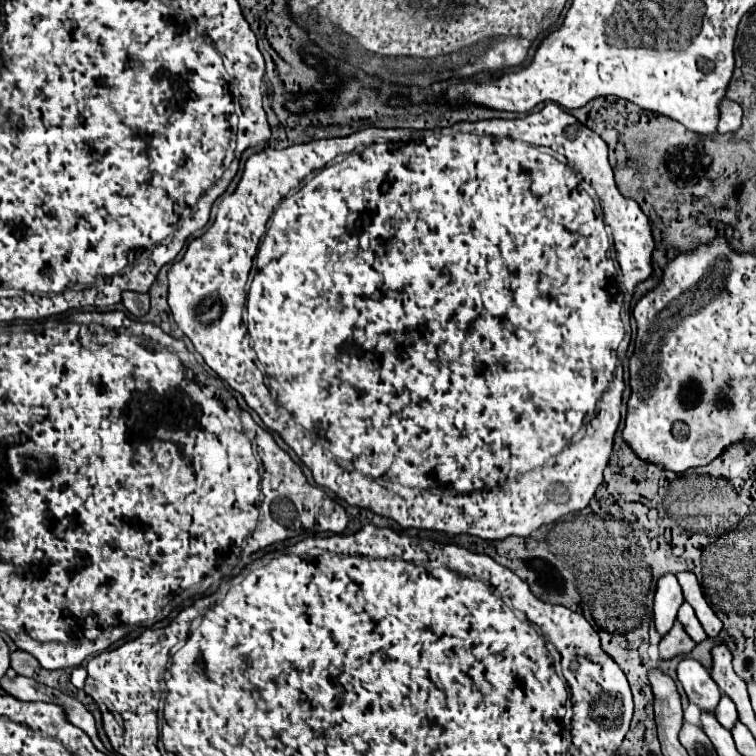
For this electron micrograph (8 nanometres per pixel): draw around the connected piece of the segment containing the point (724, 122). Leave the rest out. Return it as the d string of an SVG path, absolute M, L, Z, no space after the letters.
M722 101L722 105L718 105L720 111L720 119L718 119L718 133L732 133L740 127L742 123L742 109L736 101Z

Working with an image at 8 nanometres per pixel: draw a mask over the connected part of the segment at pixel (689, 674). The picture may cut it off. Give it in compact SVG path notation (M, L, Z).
M684 657L678 663L676 673L678 673L678 681L682 683L690 703L694 703L706 711L716 709L716 705L720 701L720 689L714 683L714 679L710 677L710 673L698 661Z

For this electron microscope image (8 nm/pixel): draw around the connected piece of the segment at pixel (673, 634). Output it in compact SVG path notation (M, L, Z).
M676 621L674 627L670 629L670 633L666 633L666 637L660 639L658 645L658 653L662 659L672 659L676 655L688 655L694 649L694 641L688 637L688 633L682 629L682 623Z

